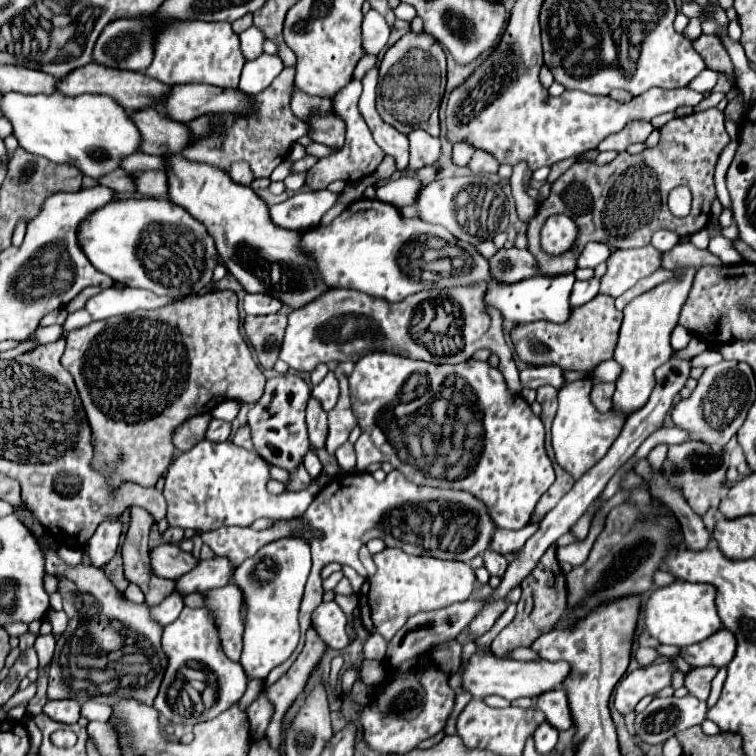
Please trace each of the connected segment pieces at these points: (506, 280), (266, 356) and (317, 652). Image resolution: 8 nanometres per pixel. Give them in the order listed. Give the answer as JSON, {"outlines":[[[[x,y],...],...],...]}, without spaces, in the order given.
{"outlines":[[[[500,248],[492,258],[488,258],[488,264],[492,278],[500,284],[516,284],[536,274],[534,256],[528,250]]],[[[284,314],[246,316],[244,330],[248,334],[250,344],[256,350],[260,366],[266,370],[274,368],[286,330],[286,316]]],[[[310,628],[308,634],[306,634],[306,648],[302,650],[302,654],[296,658],[292,668],[276,684],[272,684],[268,688],[268,698],[274,704],[274,718],[268,726],[266,736],[272,744],[272,748],[280,750],[280,744],[282,744],[282,716],[286,714],[286,710],[290,708],[294,698],[306,686],[306,680],[308,680],[312,668],[316,666],[316,662],[320,660],[320,656],[324,654],[324,650],[326,650],[326,644],[320,640],[320,636],[314,632],[314,628]]]]}

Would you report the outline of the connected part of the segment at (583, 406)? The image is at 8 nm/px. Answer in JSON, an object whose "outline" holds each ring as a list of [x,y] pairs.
{"outline":[[[588,378],[566,384],[558,392],[560,408],[558,408],[558,414],[552,424],[552,446],[556,452],[556,460],[574,478],[580,478],[586,470],[589,470],[605,456],[614,442],[614,434],[618,434],[624,426],[622,412],[610,410],[610,412],[602,414],[592,406],[590,390],[592,390],[592,382]]]}

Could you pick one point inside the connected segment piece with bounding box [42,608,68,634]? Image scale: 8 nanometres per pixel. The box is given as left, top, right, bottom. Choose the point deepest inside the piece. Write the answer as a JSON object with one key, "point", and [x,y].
{"point":[58,620]}

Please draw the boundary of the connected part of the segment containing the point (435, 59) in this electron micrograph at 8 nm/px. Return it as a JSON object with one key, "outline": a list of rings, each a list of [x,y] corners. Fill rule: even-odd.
{"outline":[[[410,30],[392,48],[388,48],[388,52],[380,60],[378,68],[380,68],[380,80],[382,80],[382,94],[378,90],[376,108],[378,108],[380,116],[388,124],[396,126],[400,132],[408,134],[414,130],[410,124],[416,124],[416,128],[424,128],[432,136],[438,136],[438,132],[440,132],[438,104],[444,96],[446,87],[446,54],[444,54],[442,46],[438,44],[438,40],[434,40],[426,32],[416,34]],[[382,100],[384,100],[384,106],[382,106]]]}

